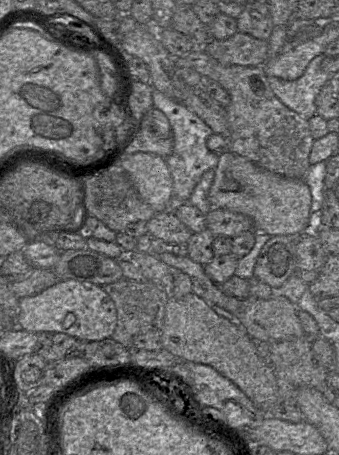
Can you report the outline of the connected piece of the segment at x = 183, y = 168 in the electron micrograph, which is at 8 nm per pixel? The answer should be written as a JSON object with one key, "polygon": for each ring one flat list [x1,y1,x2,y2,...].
{"polygon":[[153,90,153,107,160,110,168,119,173,133,173,151,166,158,171,173,175,201,188,201,195,186,202,175,215,169,218,164,219,155,210,151,206,145,207,139,213,134,212,129,194,112,184,104,173,100]]}

